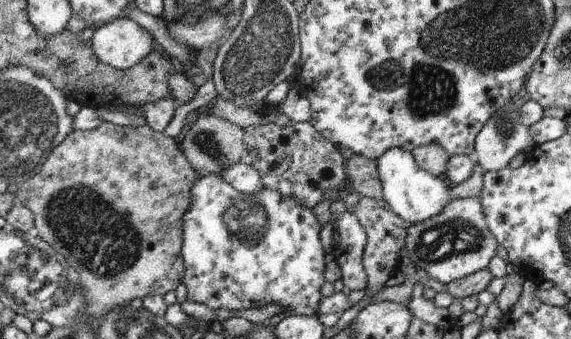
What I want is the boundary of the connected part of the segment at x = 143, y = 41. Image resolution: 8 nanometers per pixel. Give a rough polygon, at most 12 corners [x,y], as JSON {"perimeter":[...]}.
{"perimeter":[[133,20],[97,26],[91,48],[99,61],[127,69],[155,46]]}

